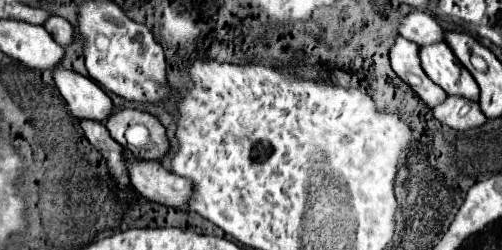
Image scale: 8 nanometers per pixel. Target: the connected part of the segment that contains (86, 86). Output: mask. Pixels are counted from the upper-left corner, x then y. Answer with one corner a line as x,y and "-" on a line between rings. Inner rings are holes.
56,67
54,81
70,113
76,119
80,121
90,119
104,123
110,117
110,113
114,113
114,103
108,97
108,93
88,77
76,71
66,71
64,67

